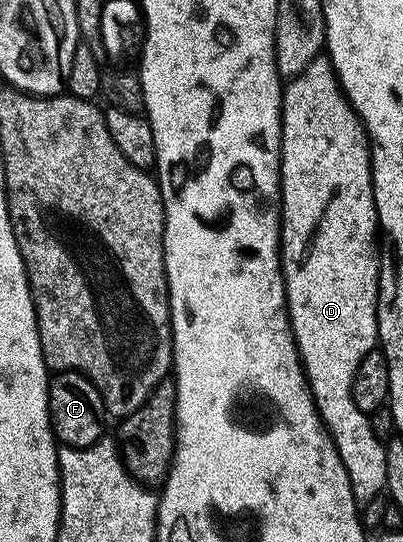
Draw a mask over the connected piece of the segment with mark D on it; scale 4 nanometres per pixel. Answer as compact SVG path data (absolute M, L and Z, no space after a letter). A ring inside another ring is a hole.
M319 57L311 61L306 69L298 76L291 78L285 84L282 93L282 189L280 192L280 222L282 224L282 238L280 240L280 254L282 257L282 276L286 282L286 310L290 316L290 330L294 336L294 344L298 346L298 358L302 361L302 369L306 372L306 381L310 384L310 391L314 394L314 405L323 423L332 429L334 446L338 449L338 456L346 466L350 478L350 486L354 488L354 498L374 499L383 494L386 485L386 449L383 440L374 436L370 428L368 415L356 407L353 400L353 379L362 359L370 351L379 346L378 338L378 277L380 274L380 243L374 240L374 231L379 230L378 210L374 208L374 186L370 183L370 148L368 136L358 118L354 114L346 96L342 93L342 86L338 84L338 75L329 58Z

